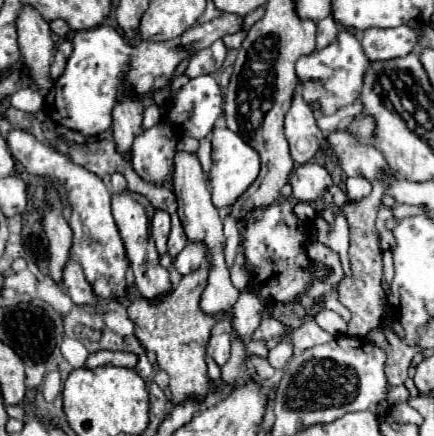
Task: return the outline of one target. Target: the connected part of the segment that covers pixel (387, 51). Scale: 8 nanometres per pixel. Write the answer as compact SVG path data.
M409 26L397 28L369 28L363 32L363 50L371 62L401 58L413 52L417 44L417 32Z

